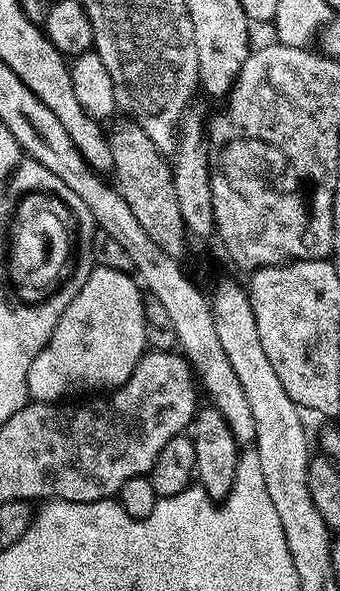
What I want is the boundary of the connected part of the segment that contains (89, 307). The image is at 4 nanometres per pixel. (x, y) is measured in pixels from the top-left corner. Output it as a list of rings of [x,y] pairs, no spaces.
[[[112,269],[91,270],[89,279],[65,307],[49,343],[33,359],[27,376],[27,395],[31,401],[62,402],[70,393],[86,389],[110,391],[133,375],[133,367],[148,348],[143,322],[144,294],[136,278]]]

